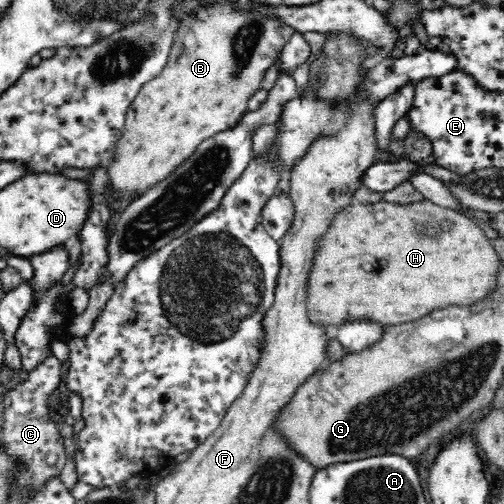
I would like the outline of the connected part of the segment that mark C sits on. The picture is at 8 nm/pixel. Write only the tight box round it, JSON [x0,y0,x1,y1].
[2,351,66,496]

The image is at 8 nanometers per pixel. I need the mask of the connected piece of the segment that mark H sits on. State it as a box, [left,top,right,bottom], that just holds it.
[305,199,502,329]

